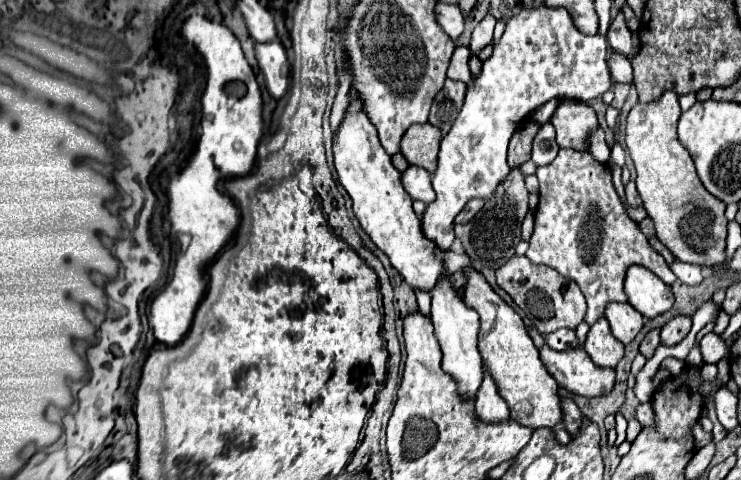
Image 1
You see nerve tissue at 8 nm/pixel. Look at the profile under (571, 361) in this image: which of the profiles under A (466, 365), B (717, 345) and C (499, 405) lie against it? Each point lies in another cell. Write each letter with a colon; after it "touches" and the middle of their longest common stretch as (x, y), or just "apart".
A: apart
B: apart
C: apart

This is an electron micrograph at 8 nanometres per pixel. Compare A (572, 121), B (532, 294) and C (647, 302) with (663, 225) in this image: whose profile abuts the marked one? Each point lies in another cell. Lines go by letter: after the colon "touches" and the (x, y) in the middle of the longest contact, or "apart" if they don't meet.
A: apart
B: apart
C: apart

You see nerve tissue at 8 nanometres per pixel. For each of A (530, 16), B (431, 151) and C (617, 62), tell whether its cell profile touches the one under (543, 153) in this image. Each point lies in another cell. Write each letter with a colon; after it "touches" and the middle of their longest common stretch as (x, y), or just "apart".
A: apart
B: apart
C: apart

